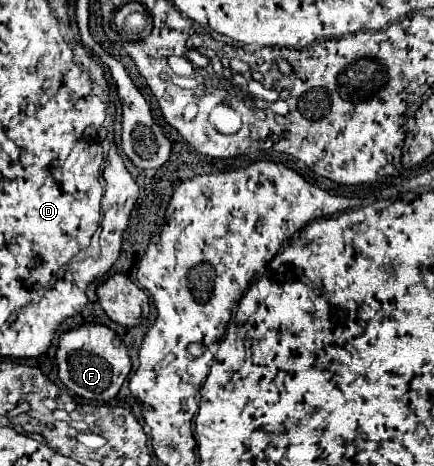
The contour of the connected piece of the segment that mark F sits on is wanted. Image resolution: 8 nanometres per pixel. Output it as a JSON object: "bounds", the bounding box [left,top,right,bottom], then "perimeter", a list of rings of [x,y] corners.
{"bounds":[57,324,131,402],"perimeter":[[[81,324],[75,330],[69,330],[61,336],[57,348],[57,366],[61,382],[79,398],[109,402],[113,400],[125,378],[131,372],[131,358],[127,354],[127,346],[121,338],[103,324]]]}

